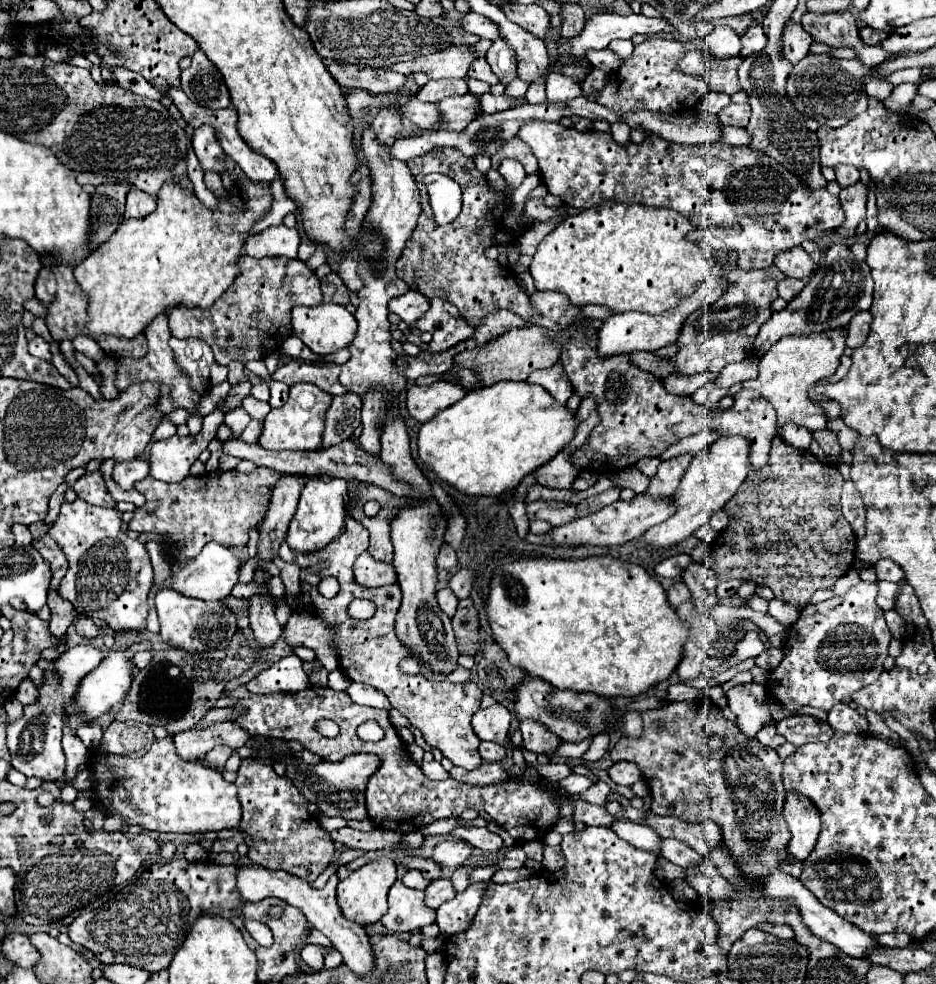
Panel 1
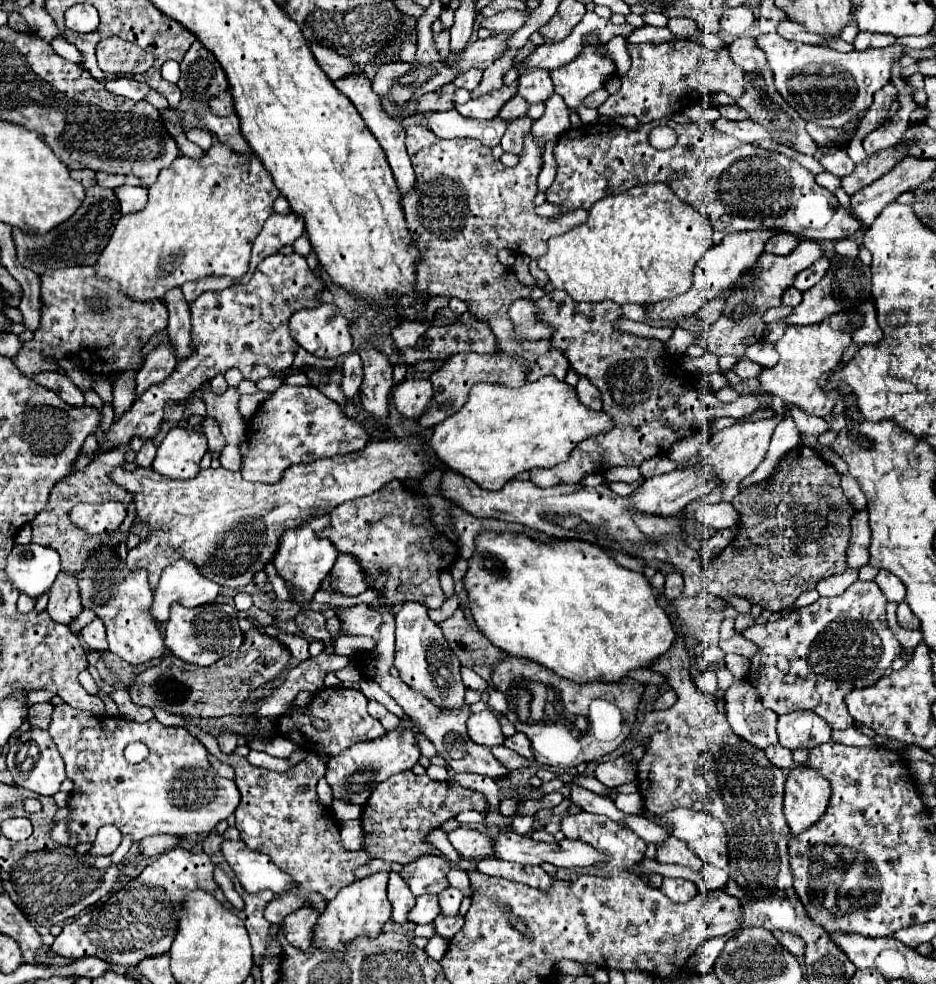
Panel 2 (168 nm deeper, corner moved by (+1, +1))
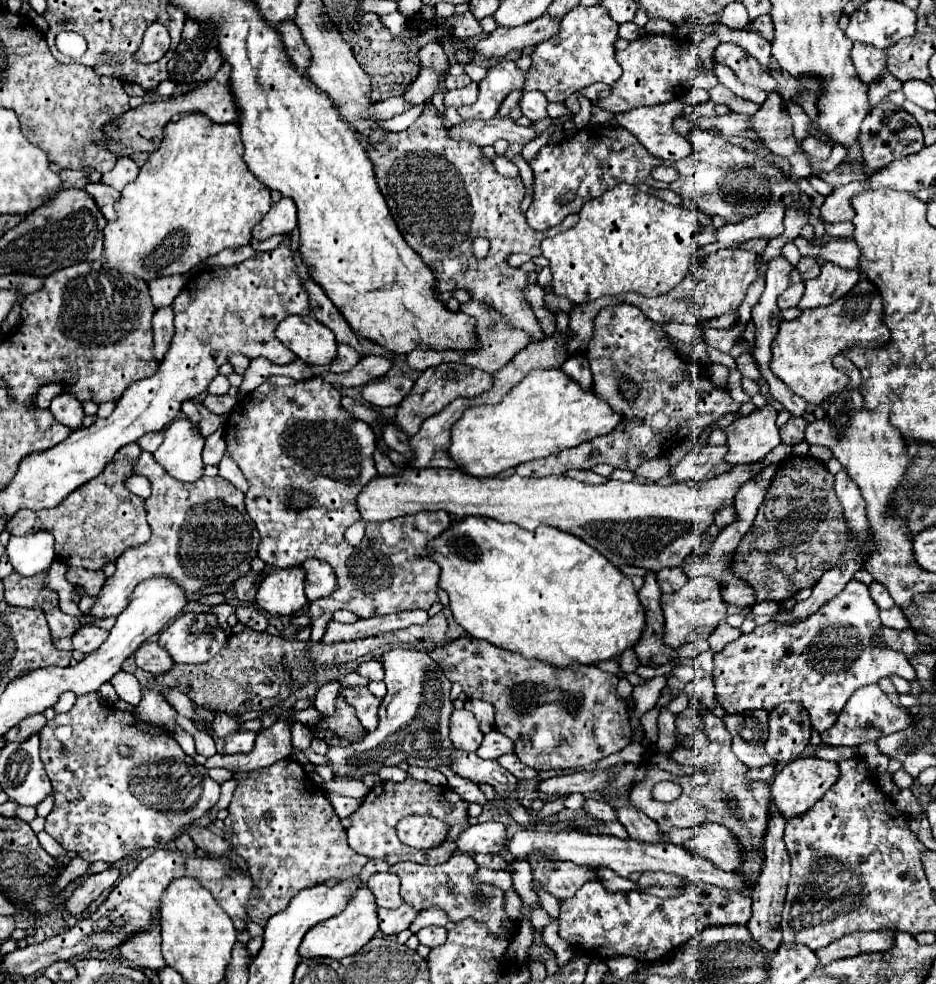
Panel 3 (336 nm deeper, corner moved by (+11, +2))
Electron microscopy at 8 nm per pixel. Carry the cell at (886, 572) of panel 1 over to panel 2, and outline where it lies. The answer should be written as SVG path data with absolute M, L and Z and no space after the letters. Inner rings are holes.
M880 569L874 581L876 581L876 585L882 589L882 593L886 595L888 601L894 601L894 603L902 603L902 601L904 601L906 587L904 587L902 581L898 581L898 577L894 577L890 571Z

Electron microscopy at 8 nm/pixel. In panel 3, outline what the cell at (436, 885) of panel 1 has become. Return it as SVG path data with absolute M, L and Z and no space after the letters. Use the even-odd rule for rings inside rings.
M402 904L398 906L396 910L384 910L384 908L378 908L378 920L380 920L380 930L386 934L386 936L396 936L400 934L402 930L406 930L412 920L416 918L416 910L410 906L410 904Z

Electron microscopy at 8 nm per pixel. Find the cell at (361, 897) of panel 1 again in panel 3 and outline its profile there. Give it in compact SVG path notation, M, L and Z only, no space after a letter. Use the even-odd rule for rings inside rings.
M360 886L358 892L354 892L352 900L348 902L348 906L344 908L344 912L340 912L338 916L324 920L320 924L316 924L314 928L310 928L300 944L300 956L302 958L346 958L350 954L354 954L356 950L360 950L364 944L368 944L374 934L378 932L378 920L376 920L376 902L374 896L368 892L366 886Z

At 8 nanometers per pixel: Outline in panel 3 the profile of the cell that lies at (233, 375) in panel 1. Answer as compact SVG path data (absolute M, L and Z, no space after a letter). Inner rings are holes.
M216 376L216 378L210 382L210 386L208 386L208 392L210 392L210 394L216 394L216 396L220 396L220 394L228 394L228 388L230 388L230 382L228 382L228 378L226 378L226 376Z

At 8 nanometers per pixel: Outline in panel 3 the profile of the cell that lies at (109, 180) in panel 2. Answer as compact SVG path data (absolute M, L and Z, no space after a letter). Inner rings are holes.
M118 158L116 166L102 176L102 182L120 192L128 182L132 182L138 176L138 170L140 168L132 158Z

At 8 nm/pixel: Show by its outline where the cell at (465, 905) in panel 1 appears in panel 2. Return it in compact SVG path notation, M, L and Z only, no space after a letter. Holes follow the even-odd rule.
M440 913L436 919L434 919L434 925L436 925L436 935L444 937L444 939L452 939L464 925L464 917L458 913L458 915L444 915Z

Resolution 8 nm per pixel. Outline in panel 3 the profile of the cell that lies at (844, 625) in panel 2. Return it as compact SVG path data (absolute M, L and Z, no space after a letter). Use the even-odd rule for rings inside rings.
M850 580L836 600L828 602L804 624L780 628L780 624L770 620L714 654L716 700L726 714L762 708L770 712L778 704L794 700L806 708L812 726L824 732L838 720L844 704L858 688L876 684L886 676L916 680L912 664L900 652L884 652L884 648L870 646L876 628L882 628L882 622L876 604L868 596L868 586Z

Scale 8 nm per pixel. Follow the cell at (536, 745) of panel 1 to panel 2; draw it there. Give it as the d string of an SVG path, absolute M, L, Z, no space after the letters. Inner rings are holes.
M516 733L516 735L512 735L510 739L506 739L504 745L510 747L512 751L516 751L518 755L526 757L526 759L532 759L532 757L534 757L534 751L532 751L532 747L530 747L530 739L528 739L526 735L522 735L522 733Z

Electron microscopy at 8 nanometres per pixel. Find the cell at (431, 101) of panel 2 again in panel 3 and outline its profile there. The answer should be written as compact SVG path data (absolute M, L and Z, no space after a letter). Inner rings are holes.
M396 96L396 98L388 98L388 100L384 100L382 104L374 104L374 108L370 108L368 110L368 116L372 118L372 120L388 120L388 118L392 118L392 116L396 116L396 114L402 114L402 112L406 112L406 110L410 110L412 106L410 104L404 104L404 98L400 96Z

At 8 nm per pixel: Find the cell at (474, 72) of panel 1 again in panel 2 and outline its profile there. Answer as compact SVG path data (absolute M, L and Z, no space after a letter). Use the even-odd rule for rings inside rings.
M468 69L466 73L458 75L452 83L456 87L464 87L464 89L476 89L476 85L482 81L482 69Z

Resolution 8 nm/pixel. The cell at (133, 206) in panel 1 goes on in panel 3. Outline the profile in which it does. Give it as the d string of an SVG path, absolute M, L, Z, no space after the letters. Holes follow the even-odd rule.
M86 184L84 188L94 202L98 204L100 212L104 214L106 220L116 220L116 212L114 212L114 202L120 198L120 192L116 192L114 188L110 188L108 184Z

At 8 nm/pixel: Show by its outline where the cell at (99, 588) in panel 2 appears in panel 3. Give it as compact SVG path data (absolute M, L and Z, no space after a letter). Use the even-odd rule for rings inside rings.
M144 642L134 656L136 656L136 664L154 676L166 674L174 664L172 656L164 648L160 648L156 642Z

